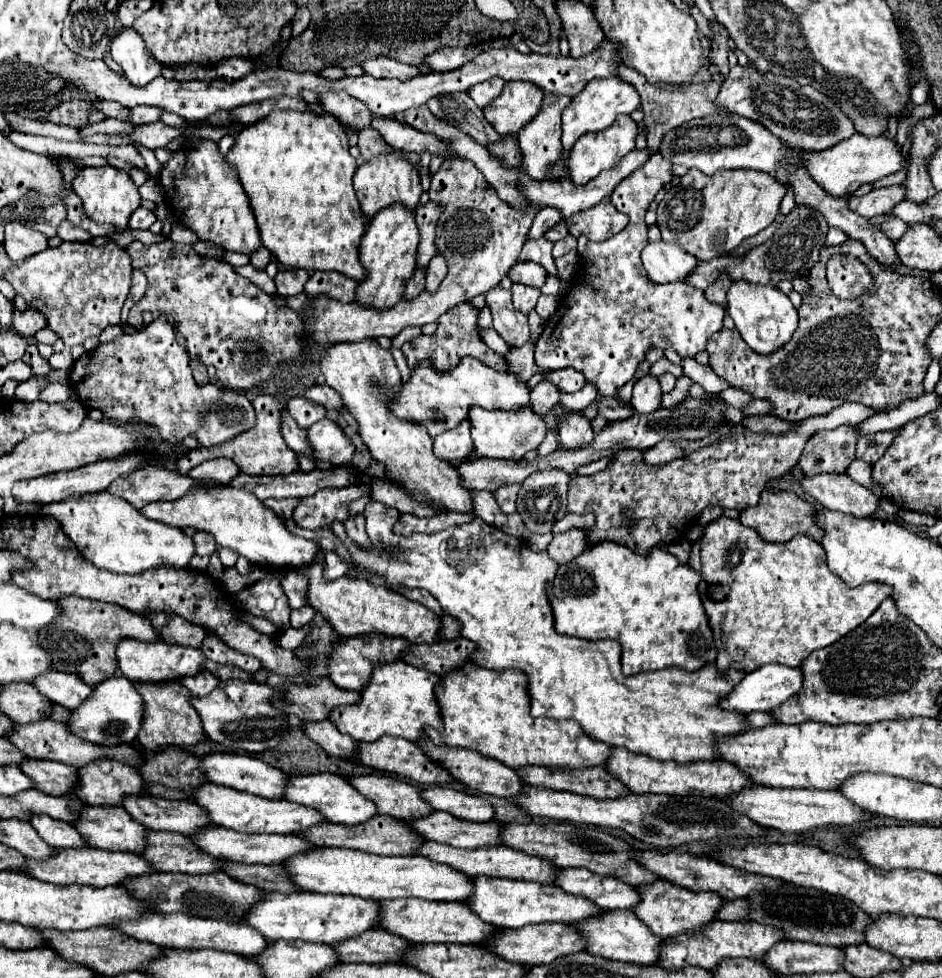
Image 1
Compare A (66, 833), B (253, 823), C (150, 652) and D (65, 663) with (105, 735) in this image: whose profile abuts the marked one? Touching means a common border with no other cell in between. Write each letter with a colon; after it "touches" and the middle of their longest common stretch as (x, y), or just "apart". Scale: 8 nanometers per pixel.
A: apart
B: apart
C: touches (126, 677)
D: touches (105, 679)

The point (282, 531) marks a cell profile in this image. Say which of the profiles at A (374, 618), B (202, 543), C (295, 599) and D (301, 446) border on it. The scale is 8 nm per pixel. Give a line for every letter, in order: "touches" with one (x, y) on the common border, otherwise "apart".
A: touches (311, 563)
B: touches (211, 534)
C: touches (290, 568)
D: apart

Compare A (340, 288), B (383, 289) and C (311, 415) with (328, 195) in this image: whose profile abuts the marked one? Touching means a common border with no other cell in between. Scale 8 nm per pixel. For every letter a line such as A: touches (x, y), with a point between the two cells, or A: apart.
A: touches (337, 272)
B: touches (358, 252)
C: apart

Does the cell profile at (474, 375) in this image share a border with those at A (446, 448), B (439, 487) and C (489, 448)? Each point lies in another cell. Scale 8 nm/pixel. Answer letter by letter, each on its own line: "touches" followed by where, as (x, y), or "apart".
A: touches (450, 428)
B: touches (410, 419)
C: touches (495, 409)

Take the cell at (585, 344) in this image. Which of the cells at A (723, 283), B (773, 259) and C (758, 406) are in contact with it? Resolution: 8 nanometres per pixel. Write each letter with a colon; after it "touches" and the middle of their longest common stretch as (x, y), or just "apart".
A: touches (713, 302)
B: touches (695, 286)
C: apart

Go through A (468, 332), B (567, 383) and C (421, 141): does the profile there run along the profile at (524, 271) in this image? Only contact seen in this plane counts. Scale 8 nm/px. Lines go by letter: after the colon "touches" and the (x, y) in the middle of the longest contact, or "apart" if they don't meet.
A: apart
B: apart
C: apart

